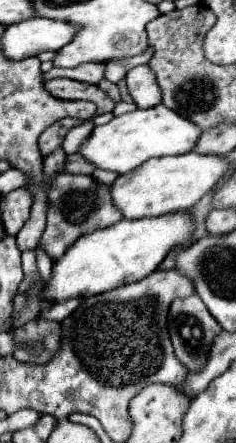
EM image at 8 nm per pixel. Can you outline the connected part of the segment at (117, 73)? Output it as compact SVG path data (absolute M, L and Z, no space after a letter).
M145 51L145 55L137 55L137 57L123 57L123 59L111 59L105 63L105 79L109 79L111 83L119 83L121 79L125 79L125 75L137 67L143 65L151 59L153 51Z

